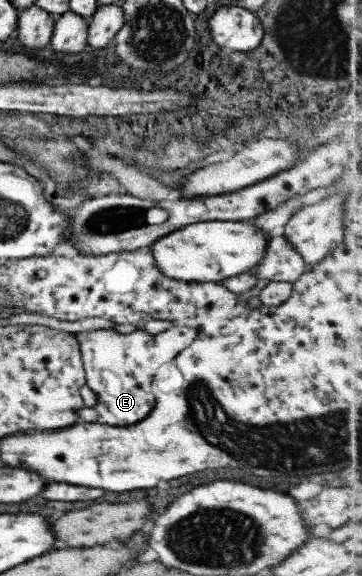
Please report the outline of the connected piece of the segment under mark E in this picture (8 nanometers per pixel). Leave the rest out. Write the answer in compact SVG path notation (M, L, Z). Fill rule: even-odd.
M140 326L120 330L85 330L77 333L75 336L86 385L96 395L96 403L93 406L83 406L80 409L80 420L127 427L145 419L153 409L152 379L156 370L189 346L195 335L195 328L184 326L169 326L155 335L147 333Z

